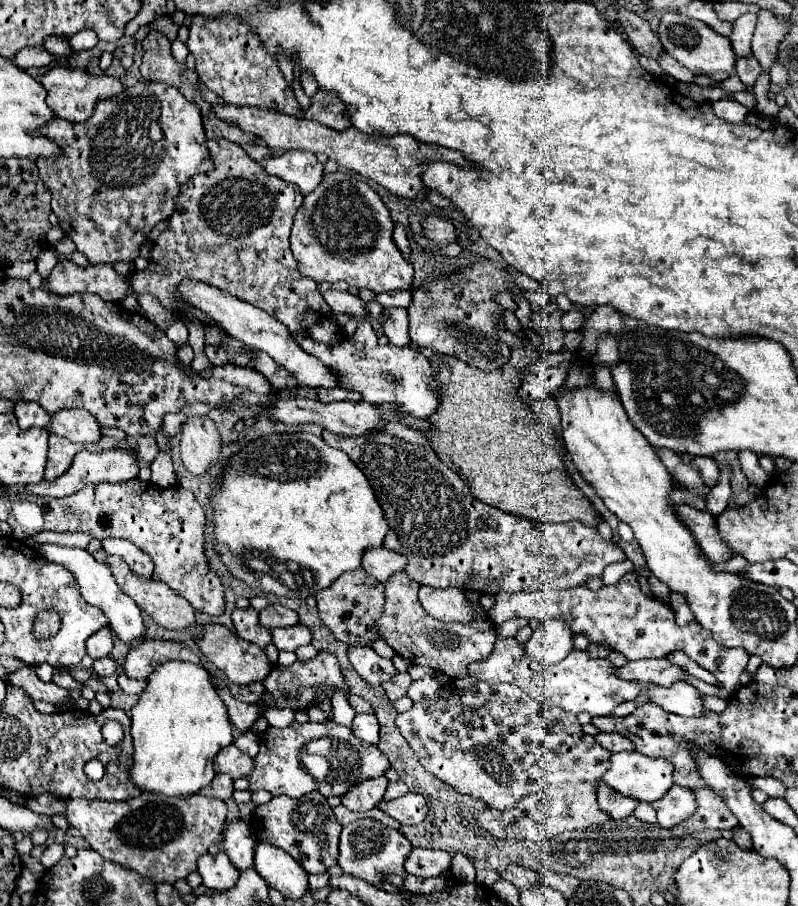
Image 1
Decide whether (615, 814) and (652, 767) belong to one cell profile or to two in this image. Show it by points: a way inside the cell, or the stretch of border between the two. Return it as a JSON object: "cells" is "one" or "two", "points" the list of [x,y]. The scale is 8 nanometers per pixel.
{"cells":"two","points":[[599,783],[604,783],[605,787],[610,787],[624,796],[639,800],[639,802]]}

